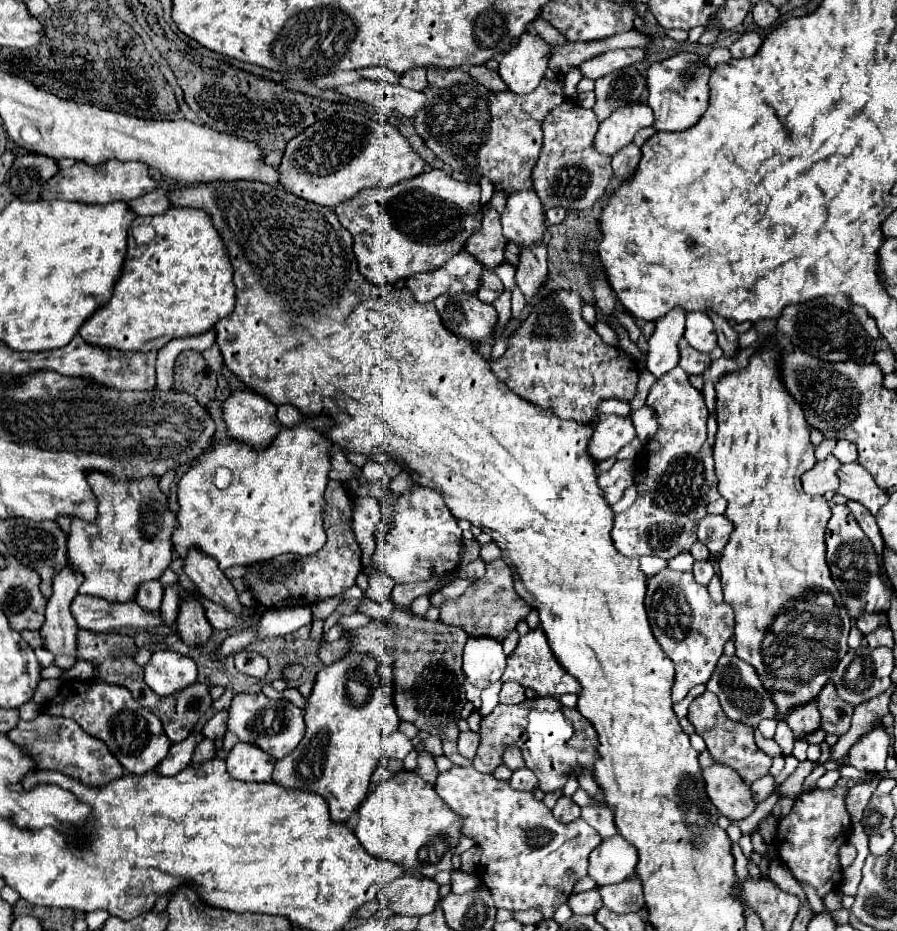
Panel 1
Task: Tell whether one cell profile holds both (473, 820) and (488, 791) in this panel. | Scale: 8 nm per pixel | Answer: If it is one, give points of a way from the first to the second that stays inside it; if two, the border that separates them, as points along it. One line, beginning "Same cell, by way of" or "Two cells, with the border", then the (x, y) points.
Same cell, by way of (474, 802)

